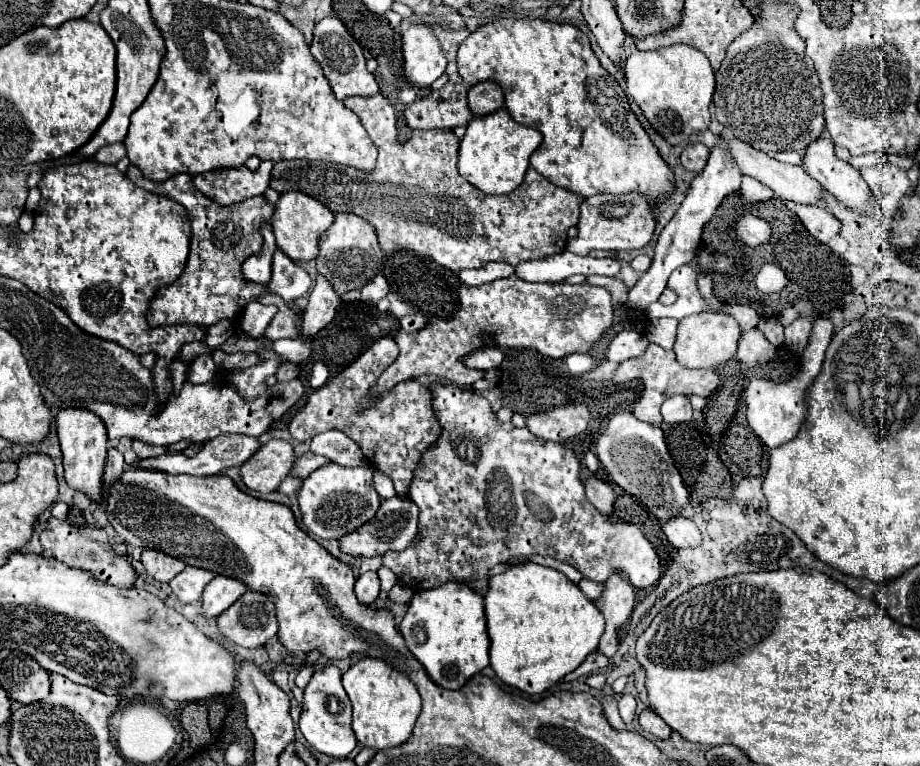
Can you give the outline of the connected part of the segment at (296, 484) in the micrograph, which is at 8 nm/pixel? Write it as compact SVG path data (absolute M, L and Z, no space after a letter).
M288 476L280 485L280 487L278 488L278 491L286 494L286 495L290 495L293 493L296 493L299 488L302 485L303 480L299 479L299 478L295 478L292 476Z

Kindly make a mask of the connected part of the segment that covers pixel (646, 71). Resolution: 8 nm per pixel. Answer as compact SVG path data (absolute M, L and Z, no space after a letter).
M674 45L674 47L666 47L666 49L656 49L656 51L636 51L624 61L622 71L626 77L628 93L634 97L634 101L642 109L648 123L656 129L656 133L668 145L686 145L690 135L698 135L708 129L710 101L712 101L712 93L714 93L714 71L712 71L706 55L702 55L698 49L686 47L686 45Z

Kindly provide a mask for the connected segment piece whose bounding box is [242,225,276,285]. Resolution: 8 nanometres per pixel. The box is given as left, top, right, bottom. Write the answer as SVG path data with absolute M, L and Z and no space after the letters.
M270 225L262 227L262 237L264 237L262 251L244 261L242 273L244 273L244 279L266 285L270 281L270 257L274 255L274 249L276 249L276 241Z

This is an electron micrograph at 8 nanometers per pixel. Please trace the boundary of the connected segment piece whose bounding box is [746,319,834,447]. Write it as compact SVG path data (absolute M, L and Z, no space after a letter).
M816 319L814 321L814 329L811 331L808 347L804 349L801 367L797 374L786 383L776 383L772 379L752 379L748 389L746 389L746 419L748 425L752 427L752 431L768 445L768 447L778 447L790 439L796 437L802 421L804 421L804 413L806 413L806 405L804 405L804 389L812 383L814 375L818 375L822 361L824 361L824 351L830 343L830 337L834 333L834 327L828 319Z

